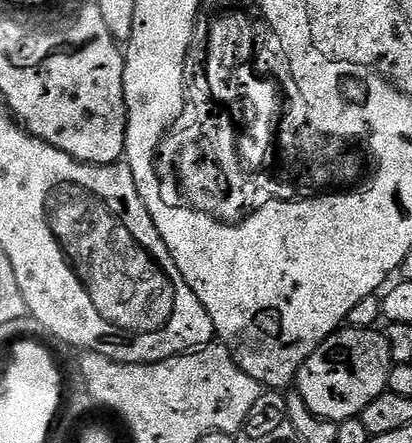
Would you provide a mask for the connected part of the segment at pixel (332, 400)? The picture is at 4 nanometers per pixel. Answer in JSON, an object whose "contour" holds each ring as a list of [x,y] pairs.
{"contour":[[[343,328],[324,340],[300,368],[296,389],[304,396],[304,404],[316,416],[333,422],[359,417],[376,396],[387,393],[391,368],[390,349],[385,333],[374,328]]]}

